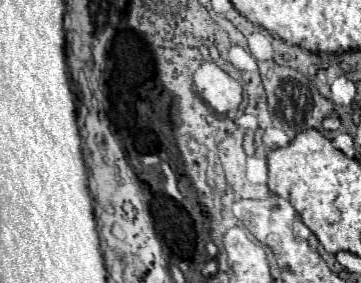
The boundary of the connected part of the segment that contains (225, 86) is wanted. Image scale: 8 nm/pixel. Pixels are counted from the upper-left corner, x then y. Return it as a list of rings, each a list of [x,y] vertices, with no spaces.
[[[204,62],[194,72],[198,96],[218,114],[234,112],[242,102],[242,86],[214,62]]]

